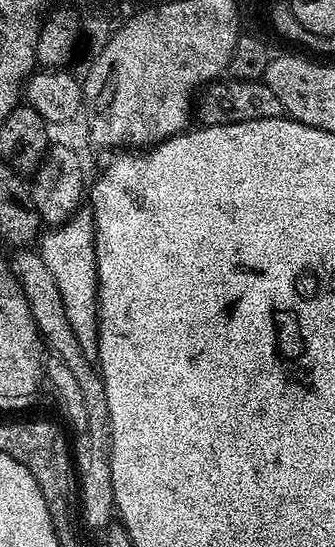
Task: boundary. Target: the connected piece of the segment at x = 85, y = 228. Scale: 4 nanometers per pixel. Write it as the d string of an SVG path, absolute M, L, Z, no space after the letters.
M80 207L62 226L48 228L41 236L37 252L45 267L52 272L65 303L65 317L85 359L95 363L99 359L99 280L95 262L95 215L89 207Z

